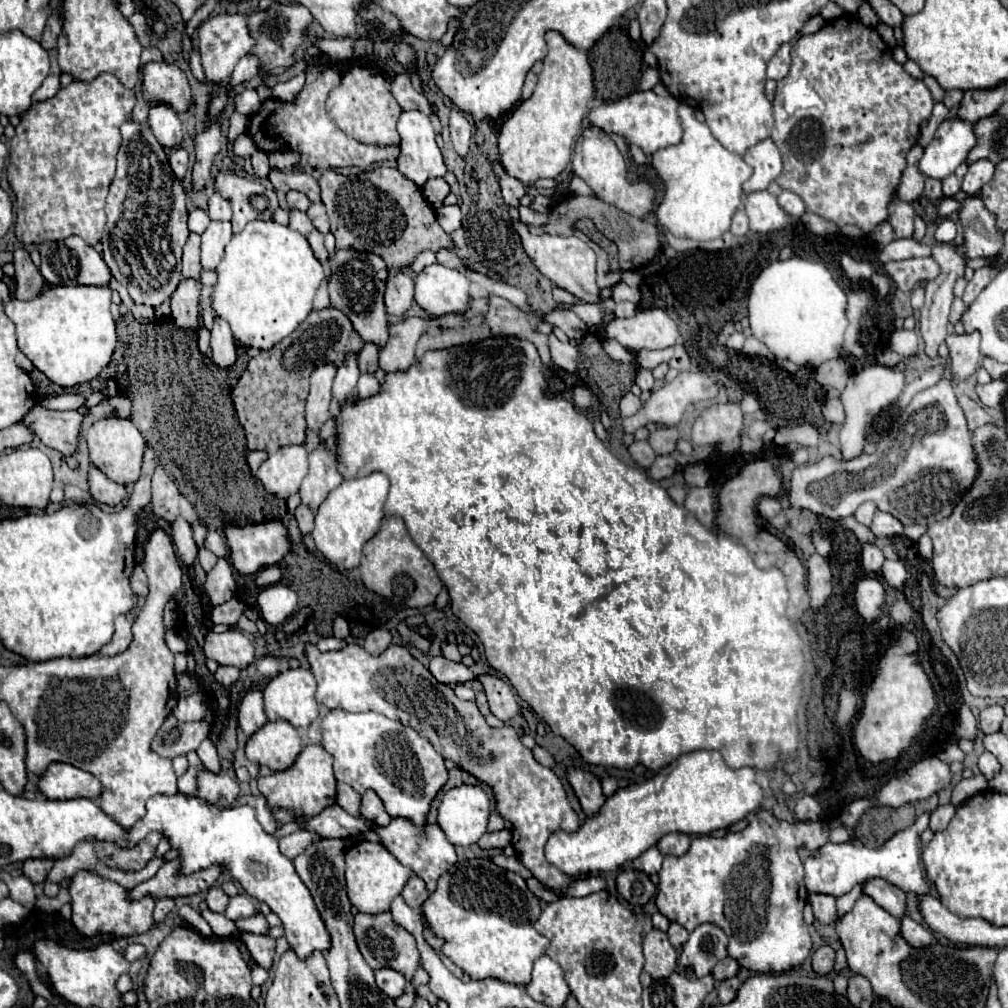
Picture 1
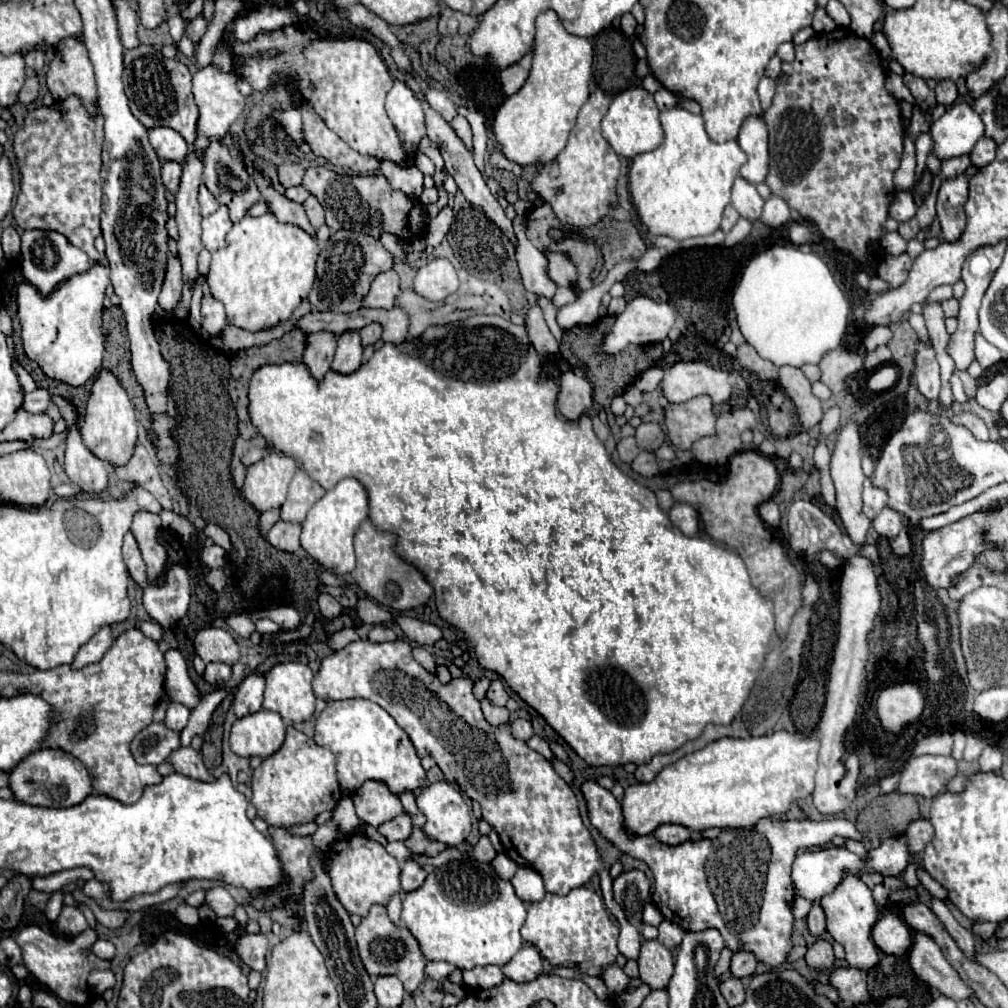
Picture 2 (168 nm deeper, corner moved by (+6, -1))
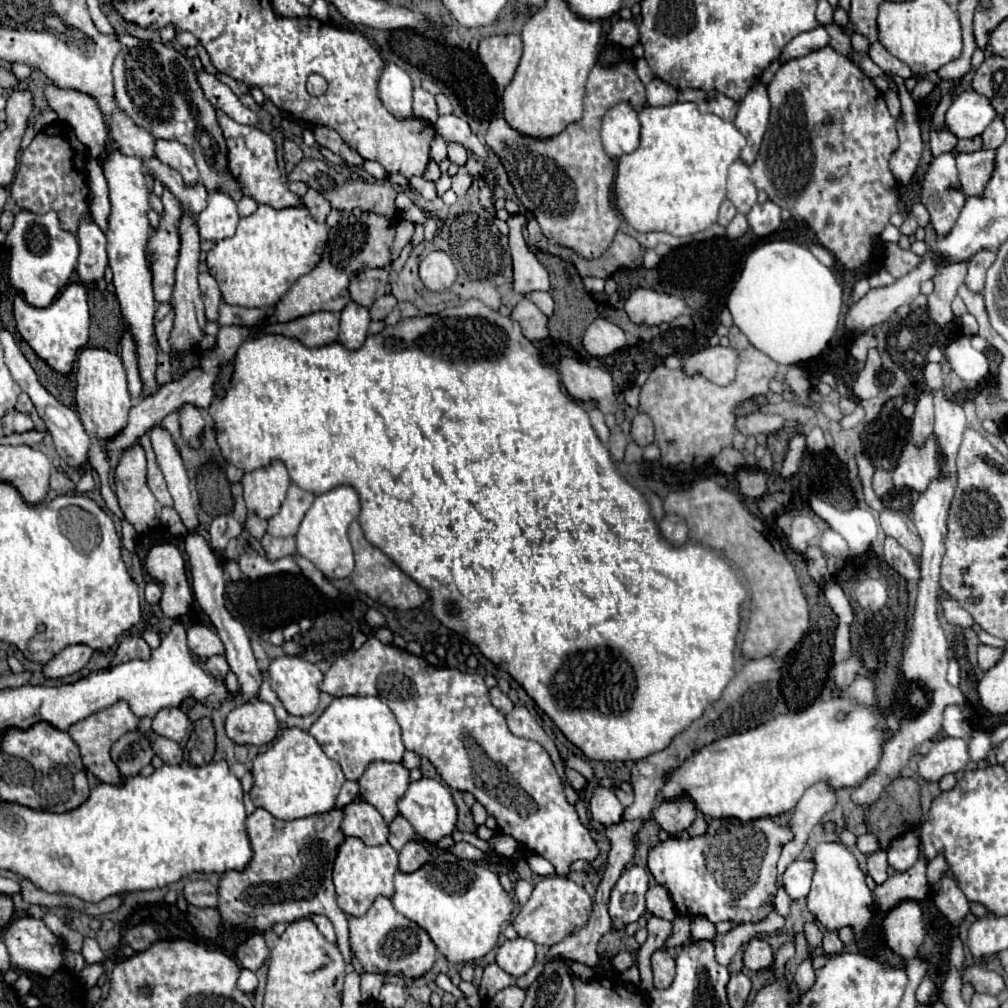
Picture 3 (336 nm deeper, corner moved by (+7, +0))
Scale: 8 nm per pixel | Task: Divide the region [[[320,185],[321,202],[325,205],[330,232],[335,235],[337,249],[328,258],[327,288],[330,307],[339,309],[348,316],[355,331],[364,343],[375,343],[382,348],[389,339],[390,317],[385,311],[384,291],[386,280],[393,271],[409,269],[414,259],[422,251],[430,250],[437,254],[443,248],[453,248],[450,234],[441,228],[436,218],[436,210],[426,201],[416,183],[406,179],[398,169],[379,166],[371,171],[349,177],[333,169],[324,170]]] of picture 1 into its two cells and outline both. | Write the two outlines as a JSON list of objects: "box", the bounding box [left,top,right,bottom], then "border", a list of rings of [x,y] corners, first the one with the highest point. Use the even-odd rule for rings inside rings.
[{"box":[318,166,453,272],"border":[[[379,166],[349,177],[328,169],[322,172],[318,183],[338,249],[352,247],[377,254],[393,272],[409,269],[417,255],[426,249],[437,254],[443,248],[453,248],[450,234],[439,225],[434,207],[426,201],[416,183],[406,179],[396,168]]]},{"box":[326,247,392,348],"border":[[[352,247],[344,250],[337,248],[328,258],[326,269],[330,307],[348,316],[364,343],[375,343],[382,348],[390,336],[390,317],[385,311],[384,291],[386,280],[392,273],[384,259],[368,251],[356,251]]]}]

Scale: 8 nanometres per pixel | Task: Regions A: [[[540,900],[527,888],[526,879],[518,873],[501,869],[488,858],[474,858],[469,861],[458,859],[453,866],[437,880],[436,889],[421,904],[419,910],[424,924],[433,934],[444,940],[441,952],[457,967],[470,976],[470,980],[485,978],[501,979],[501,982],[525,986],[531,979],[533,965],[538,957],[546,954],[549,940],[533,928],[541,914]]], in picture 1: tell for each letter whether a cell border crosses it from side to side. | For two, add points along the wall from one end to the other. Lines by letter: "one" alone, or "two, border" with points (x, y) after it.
A: one

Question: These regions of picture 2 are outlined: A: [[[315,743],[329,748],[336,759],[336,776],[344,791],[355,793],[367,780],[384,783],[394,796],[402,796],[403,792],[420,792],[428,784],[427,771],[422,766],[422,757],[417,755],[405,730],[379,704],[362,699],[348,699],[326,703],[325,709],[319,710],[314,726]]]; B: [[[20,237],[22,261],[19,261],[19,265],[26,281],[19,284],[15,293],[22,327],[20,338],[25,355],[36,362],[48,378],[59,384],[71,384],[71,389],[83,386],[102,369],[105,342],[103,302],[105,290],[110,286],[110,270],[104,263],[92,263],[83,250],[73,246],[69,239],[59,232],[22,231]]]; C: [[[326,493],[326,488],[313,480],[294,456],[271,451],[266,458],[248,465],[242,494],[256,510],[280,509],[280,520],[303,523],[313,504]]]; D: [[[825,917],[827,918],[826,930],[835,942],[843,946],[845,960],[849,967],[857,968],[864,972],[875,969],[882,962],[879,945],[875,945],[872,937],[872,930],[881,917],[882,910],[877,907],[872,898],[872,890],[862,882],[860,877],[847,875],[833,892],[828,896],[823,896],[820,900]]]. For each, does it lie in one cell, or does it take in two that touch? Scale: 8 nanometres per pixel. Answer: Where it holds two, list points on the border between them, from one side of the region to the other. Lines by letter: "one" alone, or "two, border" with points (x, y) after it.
A: one
B: two, border (92, 263), (89, 269), (71, 275), (48, 294), (43, 294), (32, 283), (26, 281)
C: two, border (299, 464), (290, 479), (287, 495), (280, 508)
D: one

